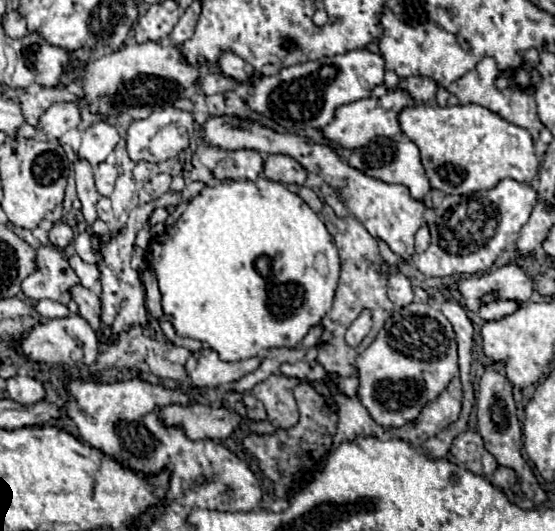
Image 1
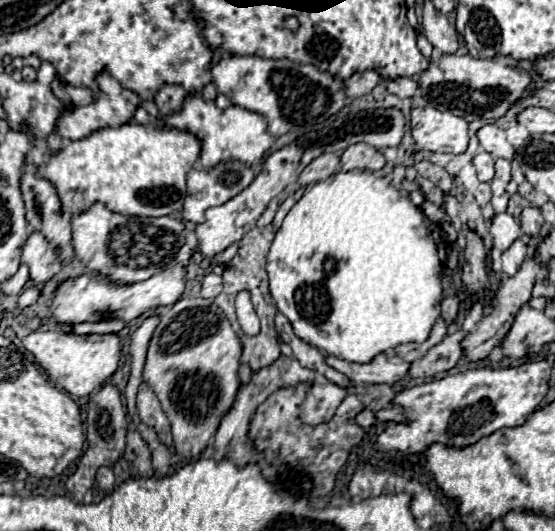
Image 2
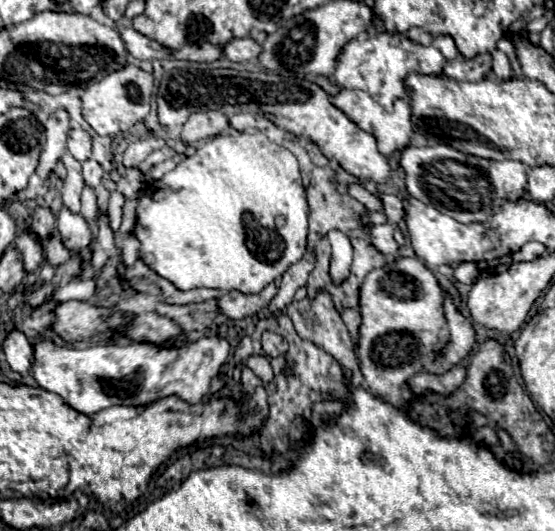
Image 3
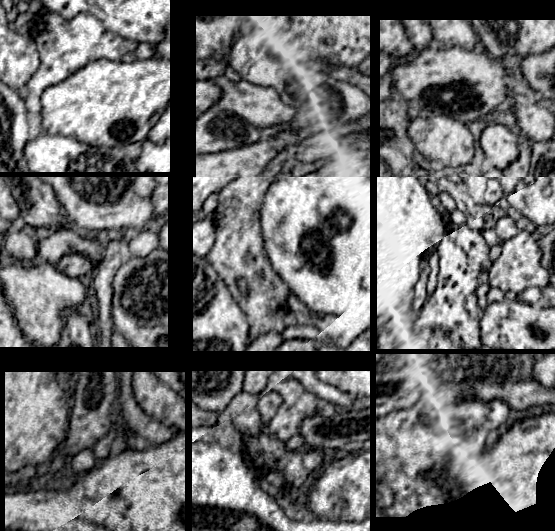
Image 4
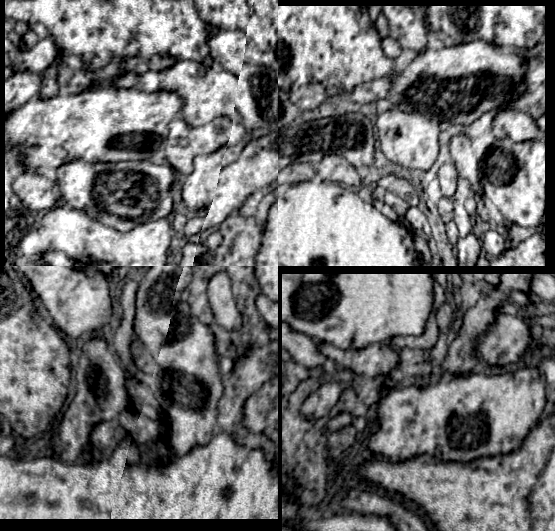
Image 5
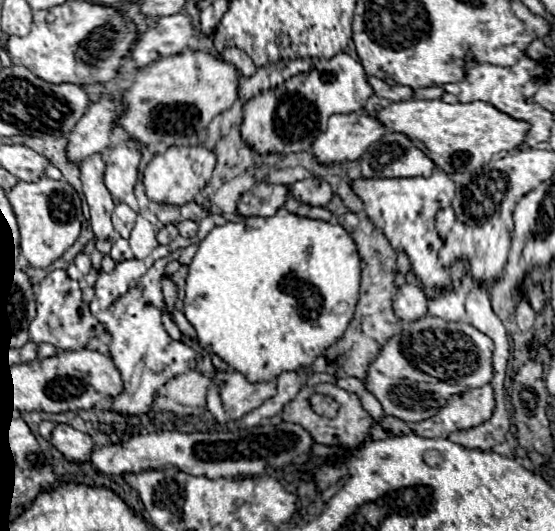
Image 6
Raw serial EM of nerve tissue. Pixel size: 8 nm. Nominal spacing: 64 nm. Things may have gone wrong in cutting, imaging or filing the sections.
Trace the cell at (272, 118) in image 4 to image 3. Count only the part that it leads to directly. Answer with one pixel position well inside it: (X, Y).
(377, 68)

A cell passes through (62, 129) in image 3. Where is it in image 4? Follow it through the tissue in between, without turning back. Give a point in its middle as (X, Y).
(497, 144)

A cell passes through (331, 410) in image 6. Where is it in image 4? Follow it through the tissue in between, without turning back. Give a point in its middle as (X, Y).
(269, 403)

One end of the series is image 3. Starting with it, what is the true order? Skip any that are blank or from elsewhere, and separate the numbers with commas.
3, 5, 2, 1, 4, 6

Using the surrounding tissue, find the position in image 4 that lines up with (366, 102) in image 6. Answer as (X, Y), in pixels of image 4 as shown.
(239, 78)

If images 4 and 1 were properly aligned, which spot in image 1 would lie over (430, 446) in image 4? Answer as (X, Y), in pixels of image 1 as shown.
(149, 474)

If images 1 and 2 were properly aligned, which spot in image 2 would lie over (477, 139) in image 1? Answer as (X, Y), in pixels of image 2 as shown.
(126, 160)

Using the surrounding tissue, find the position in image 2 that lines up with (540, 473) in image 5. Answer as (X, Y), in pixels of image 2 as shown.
(542, 442)

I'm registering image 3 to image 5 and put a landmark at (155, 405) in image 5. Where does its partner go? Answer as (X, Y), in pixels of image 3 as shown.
(429, 365)

